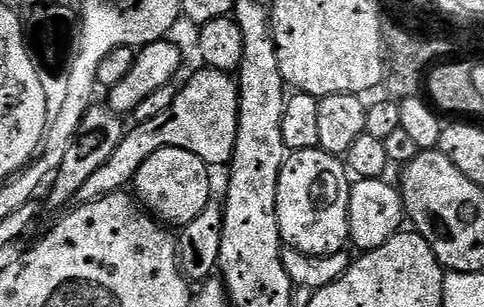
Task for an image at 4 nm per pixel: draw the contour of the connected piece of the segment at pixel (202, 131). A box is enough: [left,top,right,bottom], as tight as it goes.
[75,70,240,204]

